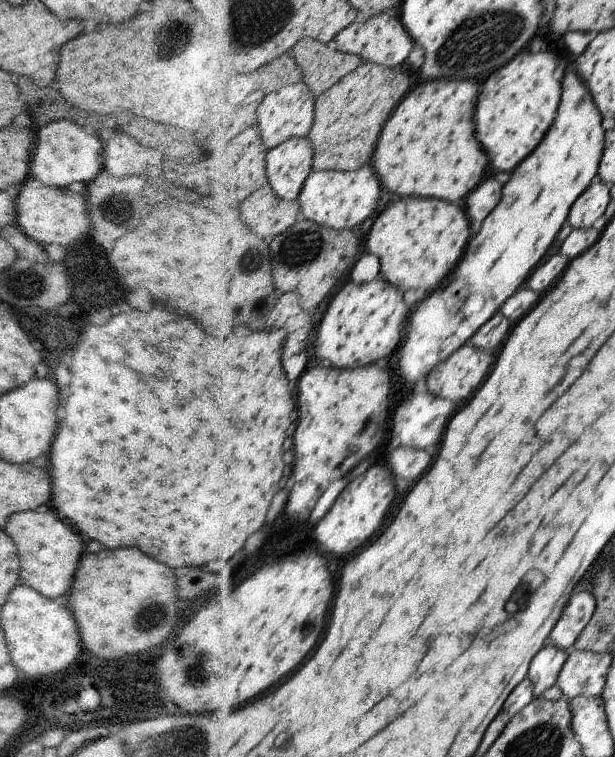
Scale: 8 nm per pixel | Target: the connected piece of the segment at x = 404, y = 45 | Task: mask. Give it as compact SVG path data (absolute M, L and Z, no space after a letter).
M394 9L367 21L357 20L335 38L333 45L345 53L357 54L365 62L400 68L400 64L406 62L406 58L410 58L412 50L416 48L416 42L403 23L402 18L400 18L400 14L392 16L389 12L394 12Z

